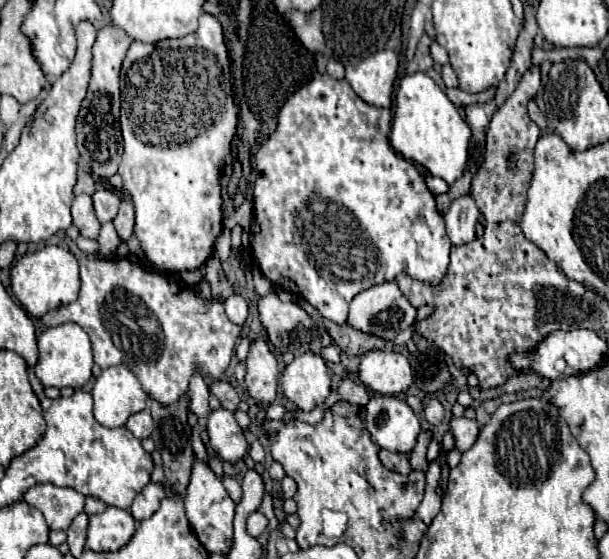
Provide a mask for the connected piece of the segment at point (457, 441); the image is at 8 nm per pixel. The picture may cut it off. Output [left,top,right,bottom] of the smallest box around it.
[450,418,480,452]

